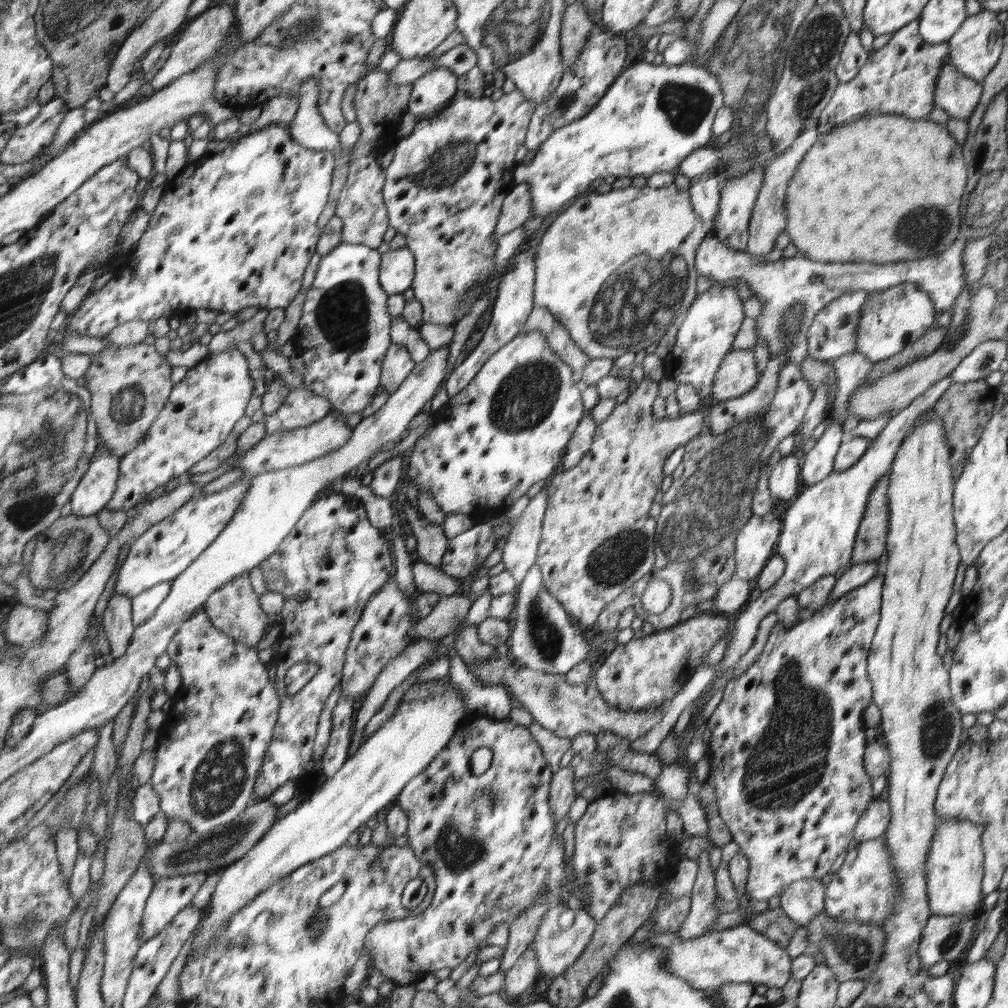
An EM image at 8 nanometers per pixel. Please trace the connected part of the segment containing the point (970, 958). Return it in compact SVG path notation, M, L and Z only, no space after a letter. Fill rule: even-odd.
M1000 898L993 910L982 916L980 927L967 951L966 960L968 963L978 962L978 960L985 958L986 952L988 952L992 943L996 940L997 934L1001 931L1000 923L1006 910L1007 901Z

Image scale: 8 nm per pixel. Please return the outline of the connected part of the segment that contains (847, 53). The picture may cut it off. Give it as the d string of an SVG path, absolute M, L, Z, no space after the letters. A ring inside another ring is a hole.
M856 32L847 36L846 46L840 56L840 63L836 67L835 75L840 83L850 82L858 71L865 65L870 52L861 45Z

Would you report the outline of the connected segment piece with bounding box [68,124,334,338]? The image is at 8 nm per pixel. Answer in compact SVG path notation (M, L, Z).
M274 124L262 128L254 133L245 133L236 143L231 144L222 153L207 155L202 159L190 162L185 170L173 181L173 189L169 190L160 201L157 211L152 215L148 230L138 243L138 248L133 252L134 262L132 266L124 272L120 278L111 279L106 286L97 291L93 291L86 299L77 313L70 321L69 330L76 330L80 334L88 336L98 336L106 338L112 330L120 325L132 322L133 320L154 320L162 316L170 318L178 309L193 311L198 308L209 308L218 313L223 312L240 312L248 306L258 306L266 310L275 308L286 308L292 299L300 292L300 282L304 276L304 270L314 256L316 242L320 236L320 228L316 226L320 212L324 210L330 194L330 180L332 180L332 170L334 162L328 160L333 155L332 151L326 151L326 154L320 154L320 151L304 148L292 141L291 130L288 125Z

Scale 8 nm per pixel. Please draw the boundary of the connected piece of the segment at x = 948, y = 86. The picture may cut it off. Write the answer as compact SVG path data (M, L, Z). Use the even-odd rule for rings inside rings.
M945 58L937 80L935 106L949 117L967 121L972 116L982 95L981 82L962 76Z

